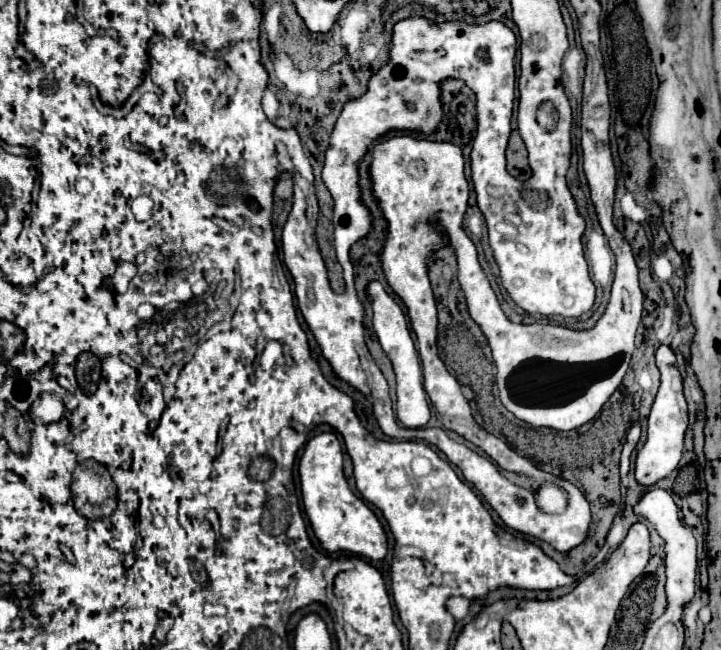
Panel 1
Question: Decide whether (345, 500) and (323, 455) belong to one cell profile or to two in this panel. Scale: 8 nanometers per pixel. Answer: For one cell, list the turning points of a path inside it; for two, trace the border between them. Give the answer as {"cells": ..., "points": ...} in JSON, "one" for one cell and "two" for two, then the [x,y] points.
{"cells":"one","points":[[334,480]]}

